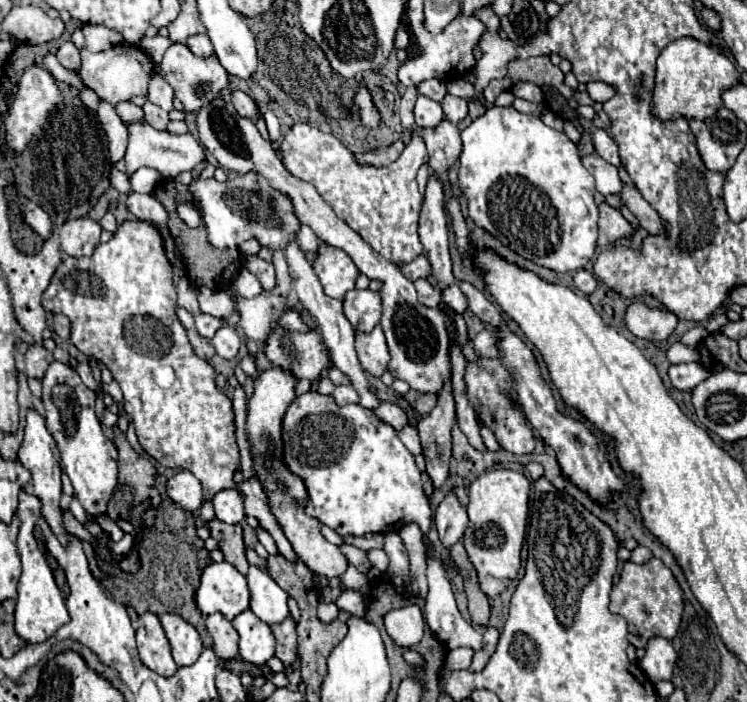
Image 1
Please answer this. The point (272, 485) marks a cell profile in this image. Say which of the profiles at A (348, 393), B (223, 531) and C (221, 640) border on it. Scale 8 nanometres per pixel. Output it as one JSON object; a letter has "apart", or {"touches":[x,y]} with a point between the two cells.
{"A":"apart","B":"apart","C":"apart"}

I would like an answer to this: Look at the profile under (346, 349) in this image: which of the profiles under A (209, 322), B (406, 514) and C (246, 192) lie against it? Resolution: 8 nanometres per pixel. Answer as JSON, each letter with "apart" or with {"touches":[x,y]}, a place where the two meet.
{"A":"apart","B":{"touches":[365,407]},"C":{"touches":[287,240]}}

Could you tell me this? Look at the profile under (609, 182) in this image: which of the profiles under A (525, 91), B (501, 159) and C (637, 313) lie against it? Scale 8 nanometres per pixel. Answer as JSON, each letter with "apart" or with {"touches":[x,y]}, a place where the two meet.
{"A":"apart","B":{"touches":[590,172]},"C":"apart"}

